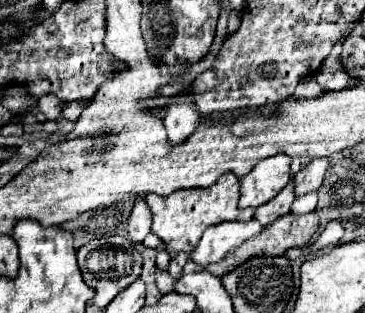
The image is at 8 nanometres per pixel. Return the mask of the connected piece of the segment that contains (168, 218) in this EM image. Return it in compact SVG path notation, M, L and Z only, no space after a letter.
M225 172L213 186L207 188L185 188L177 190L169 196L159 194L147 194L145 202L153 214L153 226L151 230L165 242L169 252L189 252L201 238L203 230L225 222L225 220L241 220L249 222L253 218L255 210L241 210L237 206L239 200L239 178L233 172Z

